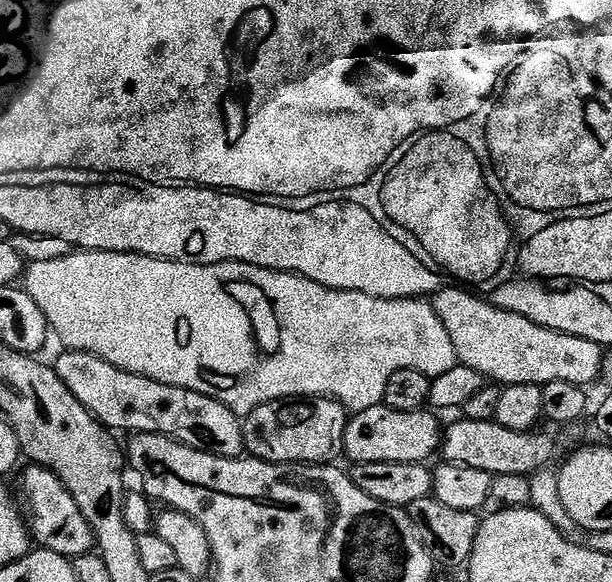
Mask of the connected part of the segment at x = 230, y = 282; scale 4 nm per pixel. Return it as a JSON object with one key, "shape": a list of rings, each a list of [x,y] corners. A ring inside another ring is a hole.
{"shape":[[[70,251],[63,259],[50,259],[48,263],[32,263],[24,270],[23,288],[35,299],[39,311],[45,313],[49,328],[65,344],[64,348],[78,353],[94,353],[115,368],[135,375],[143,375],[171,387],[195,391],[215,399],[227,406],[232,413],[248,415],[261,405],[285,403],[290,399],[312,399],[331,397],[344,405],[346,410],[362,413],[382,404],[388,380],[397,371],[414,369],[424,377],[434,379],[458,364],[457,352],[447,335],[447,327],[433,310],[432,304],[425,299],[379,299],[355,291],[328,289],[305,277],[291,273],[279,273],[275,269],[260,269],[242,261],[224,261],[214,265],[192,265],[186,261],[164,261],[162,257],[144,257],[138,253],[98,253],[96,251]]]}

